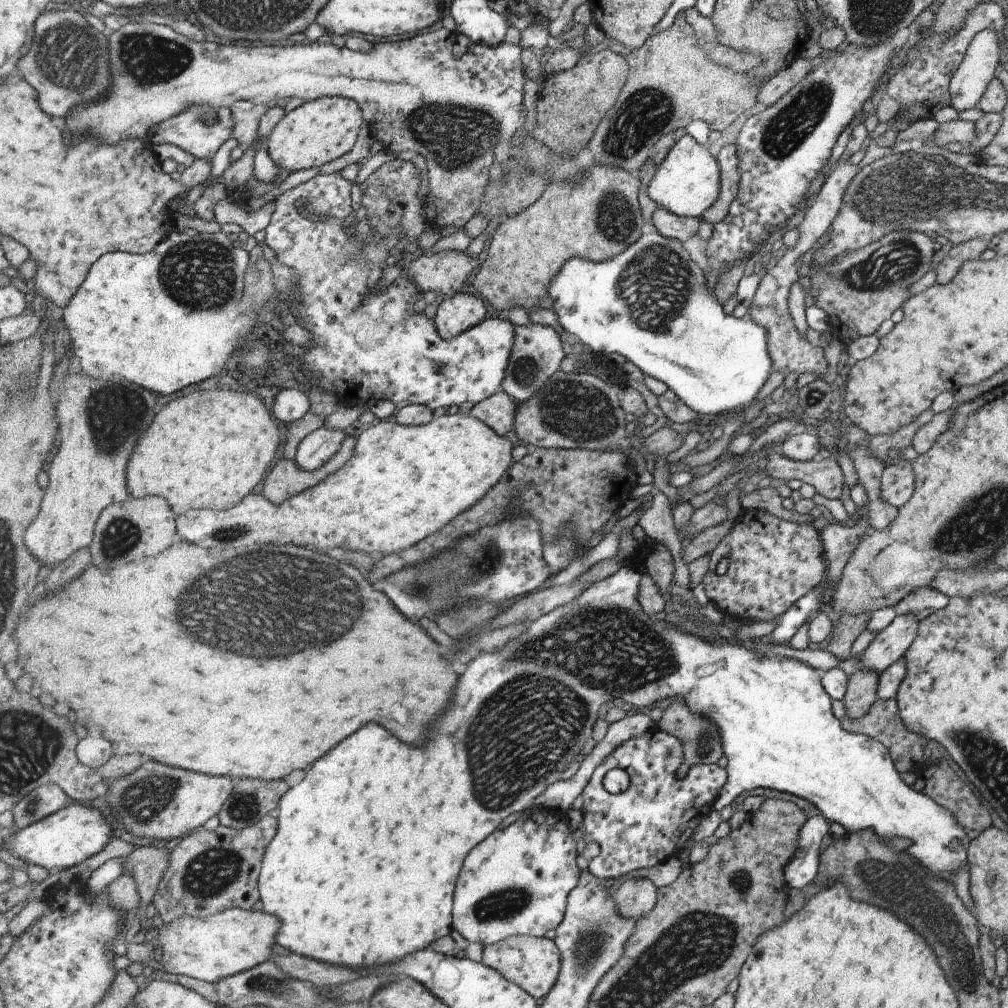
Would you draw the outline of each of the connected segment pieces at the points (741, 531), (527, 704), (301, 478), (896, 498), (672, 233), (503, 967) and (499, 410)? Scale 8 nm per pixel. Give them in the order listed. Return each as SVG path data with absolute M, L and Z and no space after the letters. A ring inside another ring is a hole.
M743 510L733 522L729 533L710 553L710 569L703 580L709 600L716 604L725 615L752 622L767 621L782 614L789 605L813 590L823 582L825 560L818 532L810 524L799 524L786 521L763 511ZM726 556L727 569L724 574L715 574L719 558Z
M625 565L614 575L587 587L571 602L561 605L531 622L520 635L509 639L502 649L475 652L475 655L466 664L466 669L459 676L453 704L431 726L427 744L423 744L423 746L403 744L387 728L383 728L379 724L367 724L365 728L355 732L355 736L349 736L347 740L343 740L343 744L339 744L339 748L333 748L327 756L323 756L323 760L317 760L313 764L313 768L306 773L303 780L291 787L279 801L278 835L268 847L262 864L261 900L258 905L262 910L280 916L282 920L282 930L278 931L280 946L298 955L324 963L363 968L363 966L371 966L375 962L385 964L391 960L402 960L411 952L427 949L433 940L449 936L449 933L455 929L453 924L455 884L457 884L457 878L461 874L461 868L463 868L469 852L477 844L481 844L483 840L489 838L501 826L505 816L528 813L535 808L535 802L549 787L559 783L561 774L575 762L575 758L581 754L581 750L587 746L587 742L591 742L593 728L599 720L599 708L611 700L613 703L623 702L634 705L641 711L647 711L652 706L656 706L657 702L672 698L675 701L684 701L690 707L691 712L704 716L705 719L715 723L722 746L722 755L725 756L727 764L724 768L726 782L717 794L714 810L719 811L726 804L733 804L734 797L745 790L753 790L759 786L771 788L808 800L829 823L841 824L847 833L868 829L882 841L893 839L893 842L897 842L895 839L899 839L900 844L905 846L904 854L927 869L928 874L935 881L950 881L955 870L966 866L967 845L971 839L958 823L956 816L944 806L931 800L919 789L901 781L888 750L883 744L879 744L878 740L871 740L871 737L863 736L861 733L850 733L841 728L841 723L832 715L830 709L832 700L821 686L820 671L810 667L806 662L802 663L790 657L766 658L753 649L745 648L743 643L734 640L727 644L715 644L703 636L681 630L679 626L671 625L664 619L659 620L657 616L645 612L642 607L639 597L642 578L643 574L635 570L633 566Z
M343 456L333 460L329 466L323 466L321 470L305 472L305 469L300 467L295 460L281 457L272 466L262 483L265 496L275 504L281 504L284 500L290 499L326 479L333 471L341 467L341 460L343 460Z
M901 454L899 457L903 457L903 460L895 464L891 462L881 471L879 485L879 498L895 508L902 507L914 491L911 461Z
M659 207L653 214L653 224L659 230L659 234L678 240L680 243L687 242L699 232L699 222L696 218L676 215L665 207Z
M511 935L505 940L483 947L482 962L500 972L505 979L518 984L533 998L541 1000L548 995L559 978L562 956L554 939Z
M499 390L485 400L473 404L467 415L485 422L489 428L495 430L495 434L503 437L514 428L516 410L517 402L514 398Z

